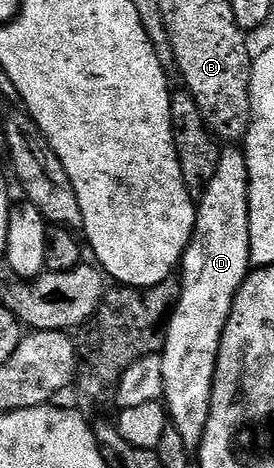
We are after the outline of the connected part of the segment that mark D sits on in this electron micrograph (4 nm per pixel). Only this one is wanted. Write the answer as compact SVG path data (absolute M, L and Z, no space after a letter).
M241 147L221 149L216 174L197 201L198 217L186 253L182 255L182 293L170 325L161 357L164 366L162 395L169 423L180 430L184 446L197 450L210 421L210 399L218 351L238 288L251 271L250 263L250 179L246 154Z

